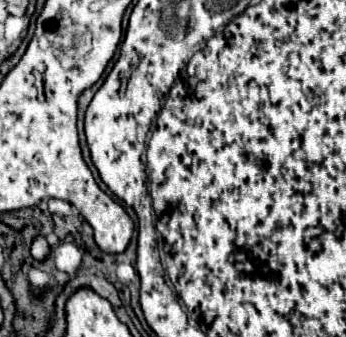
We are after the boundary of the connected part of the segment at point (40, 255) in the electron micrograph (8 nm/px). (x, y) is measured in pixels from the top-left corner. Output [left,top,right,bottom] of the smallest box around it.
[31,237,49,261]

